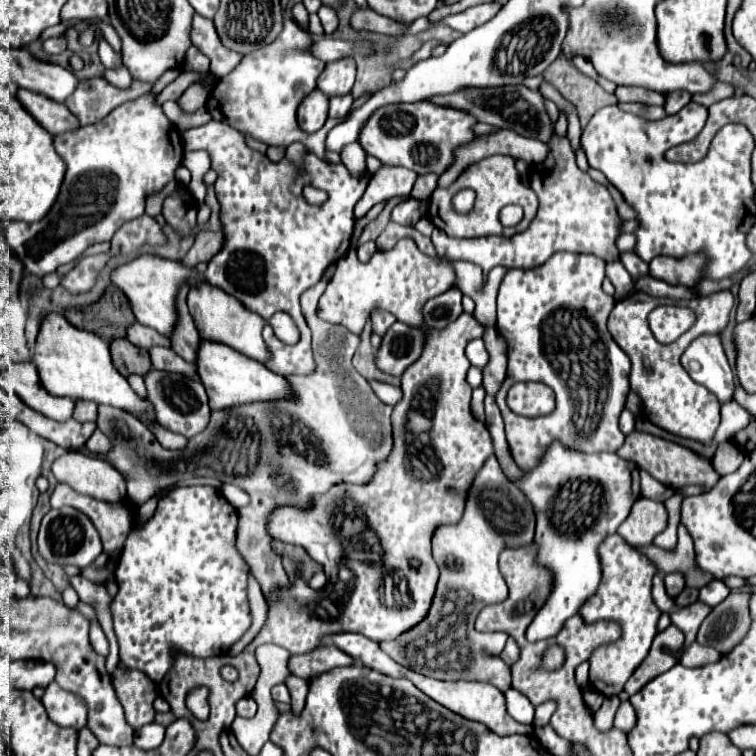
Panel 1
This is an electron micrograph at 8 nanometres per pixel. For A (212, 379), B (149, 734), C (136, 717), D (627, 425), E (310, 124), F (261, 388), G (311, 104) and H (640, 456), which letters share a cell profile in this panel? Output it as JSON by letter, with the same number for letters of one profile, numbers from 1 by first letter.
{"A":1,"B":2,"C":3,"D":4,"E":5,"F":1,"G":5,"H":6}

